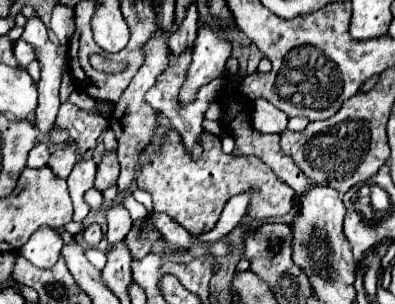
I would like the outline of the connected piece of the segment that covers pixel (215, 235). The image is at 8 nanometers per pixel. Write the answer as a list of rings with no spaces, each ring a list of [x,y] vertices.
[[[245,193],[229,199],[227,205],[225,205],[225,209],[223,209],[223,215],[221,215],[217,227],[211,229],[209,233],[195,235],[195,239],[197,239],[197,241],[207,241],[207,243],[209,243],[209,241],[219,241],[223,235],[227,235],[227,233],[241,221],[241,217],[243,217],[245,211],[247,211],[247,205],[249,205],[249,195],[245,195]]]

